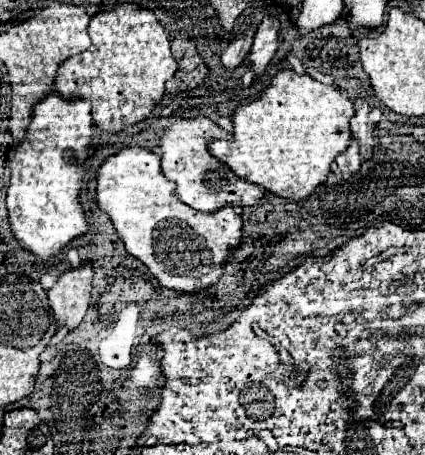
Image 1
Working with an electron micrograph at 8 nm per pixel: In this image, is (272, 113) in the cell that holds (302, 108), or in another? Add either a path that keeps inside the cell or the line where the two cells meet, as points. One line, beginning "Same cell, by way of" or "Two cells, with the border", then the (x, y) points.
Same cell, by way of (287, 108)

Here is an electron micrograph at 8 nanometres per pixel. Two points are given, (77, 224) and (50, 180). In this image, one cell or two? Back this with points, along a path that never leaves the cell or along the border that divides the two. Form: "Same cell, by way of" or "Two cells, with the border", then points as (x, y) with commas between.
Same cell, by way of (59, 197)

